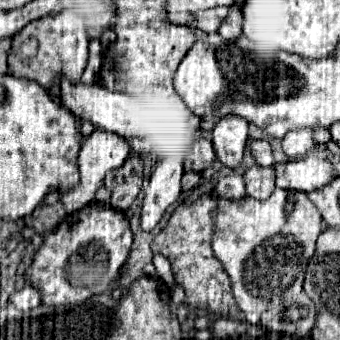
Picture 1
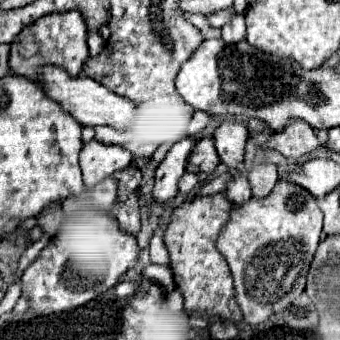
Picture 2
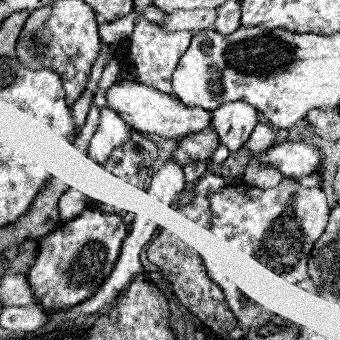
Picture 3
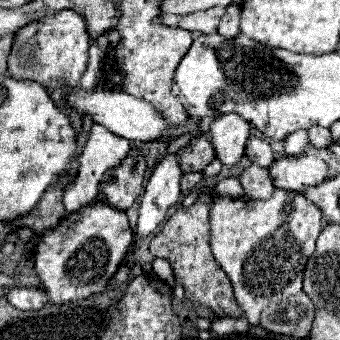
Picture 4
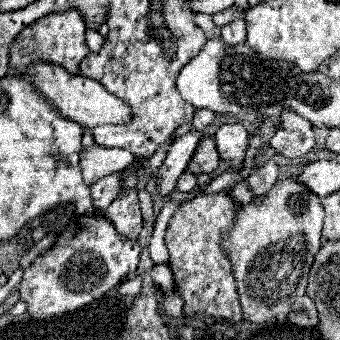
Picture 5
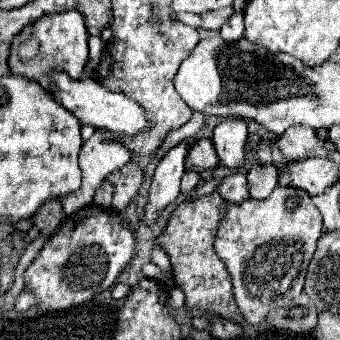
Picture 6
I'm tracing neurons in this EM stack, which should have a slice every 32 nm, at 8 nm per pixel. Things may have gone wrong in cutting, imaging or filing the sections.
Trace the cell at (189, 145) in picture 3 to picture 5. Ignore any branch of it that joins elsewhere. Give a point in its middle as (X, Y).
(206, 160)

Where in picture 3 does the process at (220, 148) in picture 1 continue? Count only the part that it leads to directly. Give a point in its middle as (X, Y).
(234, 122)

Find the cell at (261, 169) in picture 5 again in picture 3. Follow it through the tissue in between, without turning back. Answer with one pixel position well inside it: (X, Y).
(256, 174)

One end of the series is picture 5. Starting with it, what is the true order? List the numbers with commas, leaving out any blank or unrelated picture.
5, 2, 6, 1, 4, 3

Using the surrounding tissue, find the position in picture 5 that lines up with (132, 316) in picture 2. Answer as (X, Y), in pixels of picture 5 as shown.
(132, 316)

